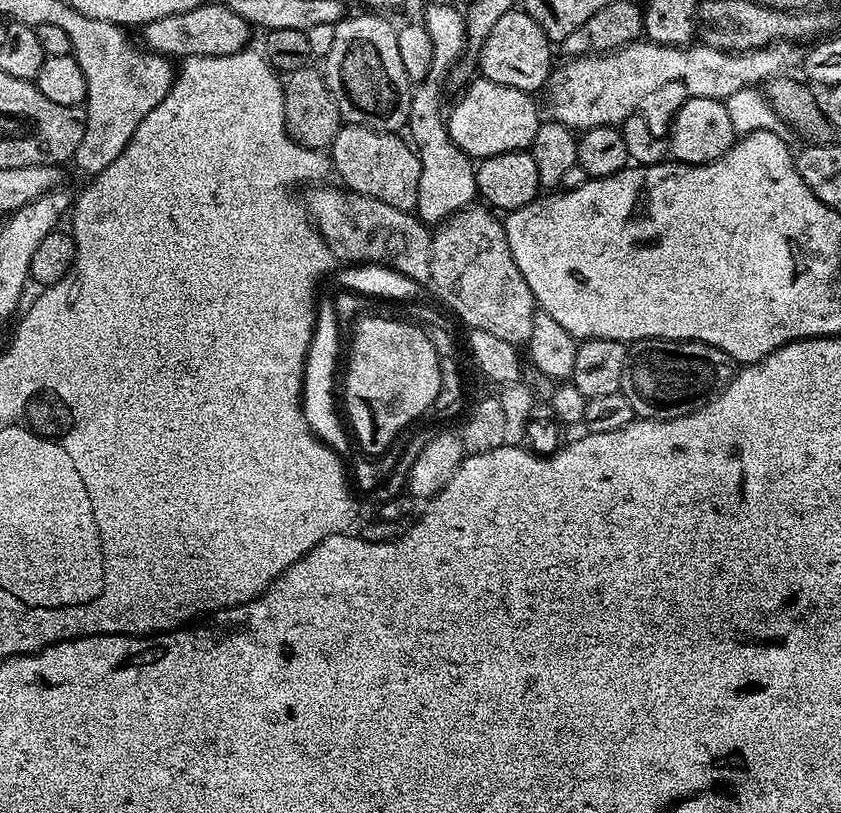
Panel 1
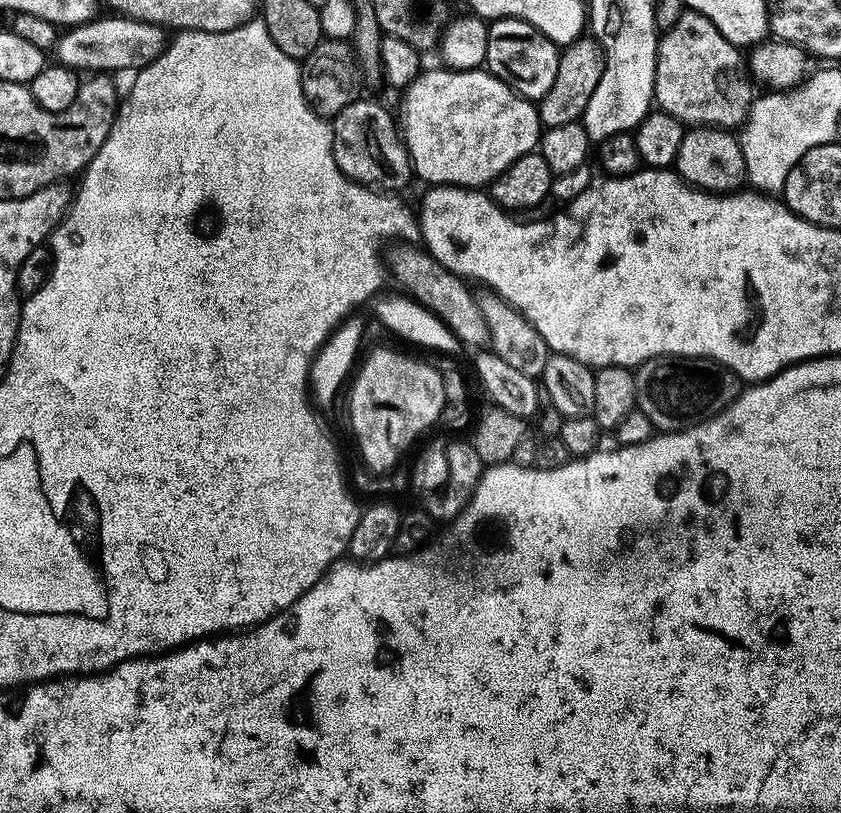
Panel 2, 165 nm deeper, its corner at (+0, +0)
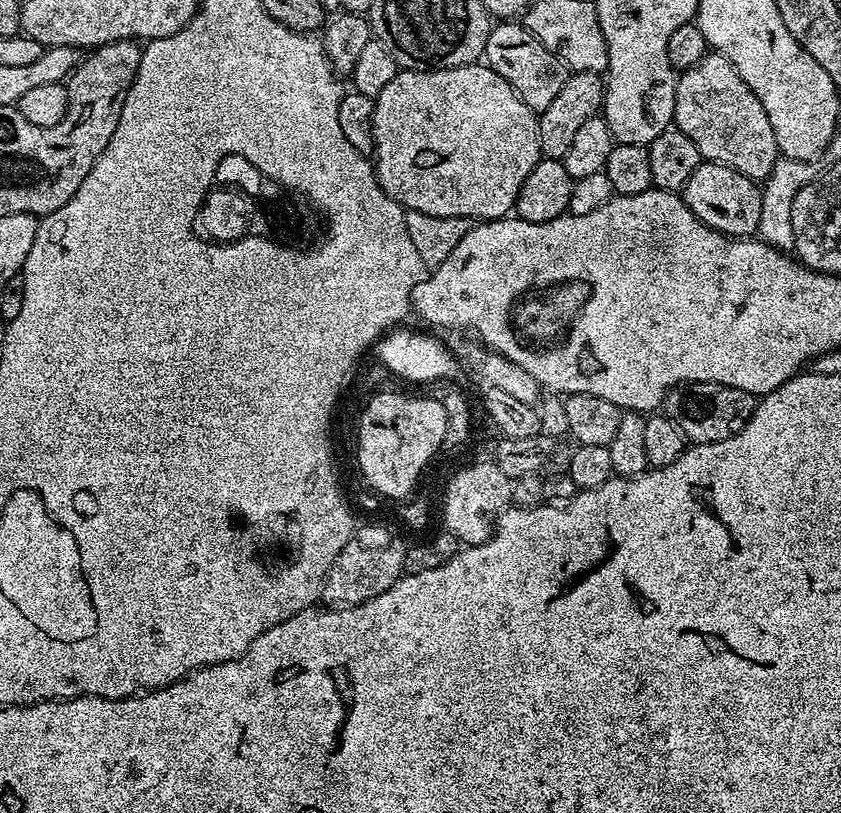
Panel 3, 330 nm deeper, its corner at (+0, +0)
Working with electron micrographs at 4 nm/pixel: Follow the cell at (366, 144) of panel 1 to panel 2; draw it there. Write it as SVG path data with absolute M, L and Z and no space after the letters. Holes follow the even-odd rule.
M357 98L331 121L334 162L354 182L377 190L404 190L414 180L412 154L404 145L397 121L376 100Z

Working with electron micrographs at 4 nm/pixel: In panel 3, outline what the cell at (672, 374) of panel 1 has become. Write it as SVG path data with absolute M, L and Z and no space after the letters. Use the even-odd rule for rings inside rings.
M698 382L680 384L670 389L664 396L662 412L684 431L685 437L692 444L713 444L742 431L746 422L750 422L757 403L758 397L746 390L738 390L725 384Z

